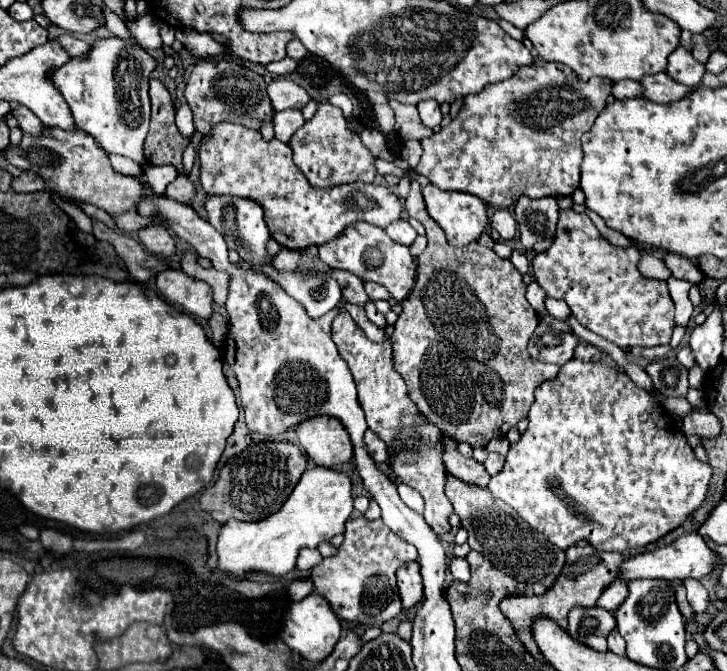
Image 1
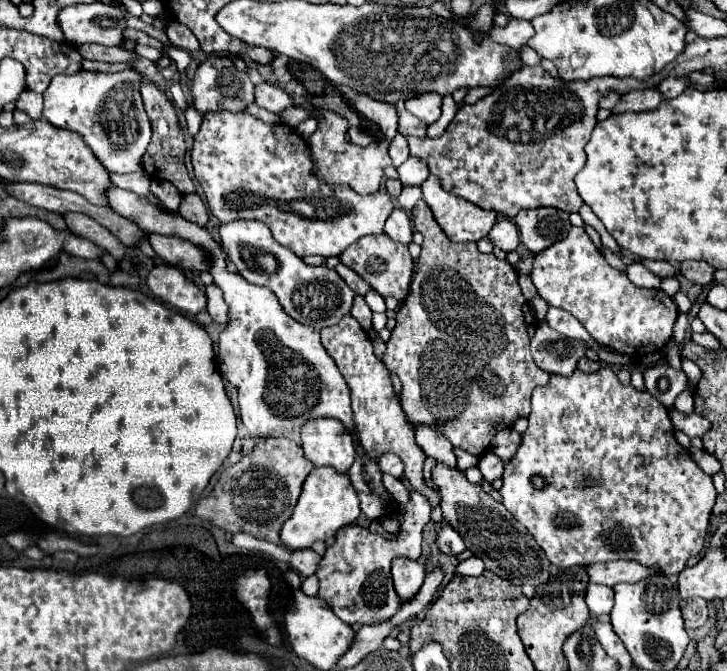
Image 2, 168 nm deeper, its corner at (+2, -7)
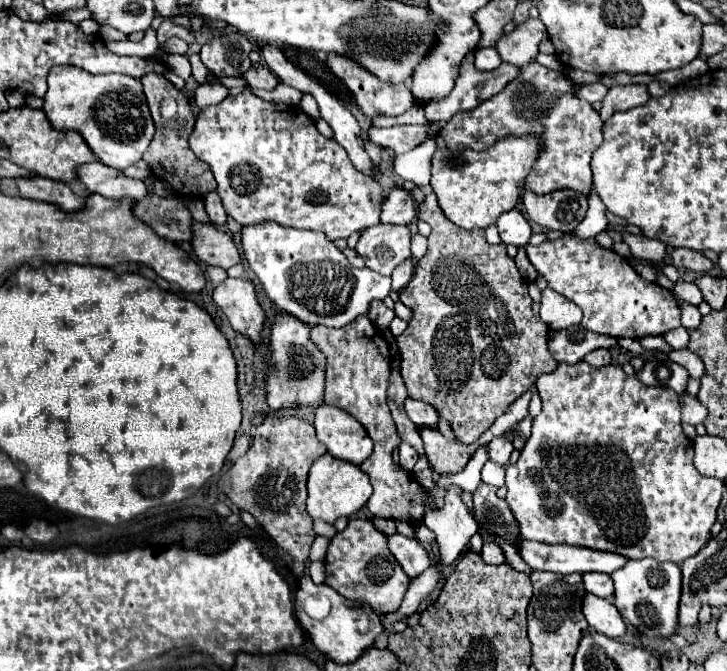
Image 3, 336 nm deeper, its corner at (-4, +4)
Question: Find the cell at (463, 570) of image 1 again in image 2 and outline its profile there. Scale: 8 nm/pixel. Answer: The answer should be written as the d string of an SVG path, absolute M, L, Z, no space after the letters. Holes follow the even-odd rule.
M470 557L470 559L462 561L456 567L456 573L460 573L460 575L472 575L472 577L482 575L482 571L484 571L484 561L480 557Z

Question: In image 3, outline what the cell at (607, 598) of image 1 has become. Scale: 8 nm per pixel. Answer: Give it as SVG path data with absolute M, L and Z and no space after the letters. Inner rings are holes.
M590 572L590 574L584 574L582 580L584 580L584 588L590 594L596 594L596 596L606 598L606 600L614 600L614 584L612 584L612 578L608 574Z

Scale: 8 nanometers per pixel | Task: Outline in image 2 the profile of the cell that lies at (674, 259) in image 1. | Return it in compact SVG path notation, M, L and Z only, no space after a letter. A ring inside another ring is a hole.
M640 259L640 263L650 269L658 277L674 277L674 267L668 261L652 261L652 259Z

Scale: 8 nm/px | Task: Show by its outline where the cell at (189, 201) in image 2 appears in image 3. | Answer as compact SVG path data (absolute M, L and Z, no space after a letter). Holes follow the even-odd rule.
M208 192L204 196L204 208L206 208L206 214L208 214L208 218L210 218L212 224L222 226L226 222L226 218L228 218L226 210L224 210L222 200L220 200L220 196L216 192Z

